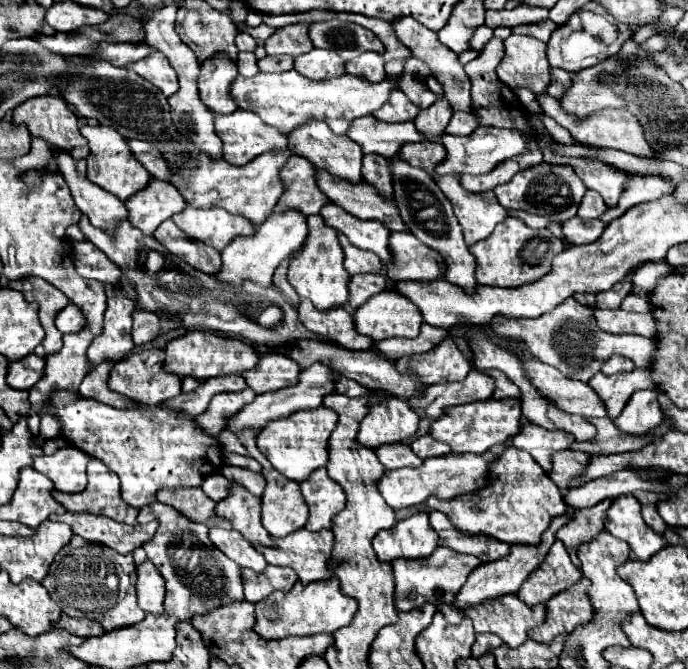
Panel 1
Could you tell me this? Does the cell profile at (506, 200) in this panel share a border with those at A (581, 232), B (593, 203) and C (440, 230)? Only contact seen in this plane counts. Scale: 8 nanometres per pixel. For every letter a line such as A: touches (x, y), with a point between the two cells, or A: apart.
A: touches (568, 219)
B: touches (579, 202)
C: apart

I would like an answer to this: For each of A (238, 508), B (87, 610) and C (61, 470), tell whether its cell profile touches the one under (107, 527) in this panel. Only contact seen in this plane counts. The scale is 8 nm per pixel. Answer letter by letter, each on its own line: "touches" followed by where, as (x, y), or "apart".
A: apart
B: touches (102, 544)
C: apart

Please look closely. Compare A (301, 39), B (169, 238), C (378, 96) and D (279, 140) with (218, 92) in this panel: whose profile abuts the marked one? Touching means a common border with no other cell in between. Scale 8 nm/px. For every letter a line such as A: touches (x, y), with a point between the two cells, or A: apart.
A: apart
B: apart
C: touches (231, 94)
D: touches (228, 113)

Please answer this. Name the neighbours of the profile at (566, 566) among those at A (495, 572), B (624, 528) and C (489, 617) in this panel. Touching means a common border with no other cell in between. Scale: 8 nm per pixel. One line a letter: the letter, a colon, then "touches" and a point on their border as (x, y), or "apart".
A: touches (536, 569)
B: apart
C: touches (527, 604)

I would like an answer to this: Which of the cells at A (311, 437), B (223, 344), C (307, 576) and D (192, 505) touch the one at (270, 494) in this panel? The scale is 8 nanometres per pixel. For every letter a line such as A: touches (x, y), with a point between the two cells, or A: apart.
A: touches (270, 462)
B: apart
C: touches (287, 534)
D: apart

